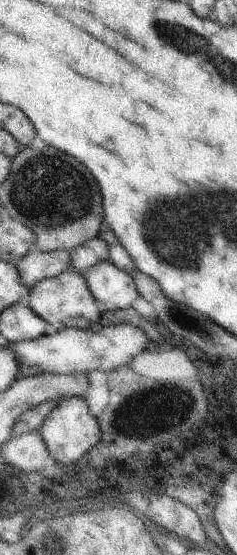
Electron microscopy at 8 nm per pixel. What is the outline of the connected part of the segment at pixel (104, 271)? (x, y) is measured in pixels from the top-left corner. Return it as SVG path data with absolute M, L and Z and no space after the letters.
M105 260L93 265L85 279L92 296L97 302L101 301L107 310L131 307L140 295L132 275L118 269L112 261Z

